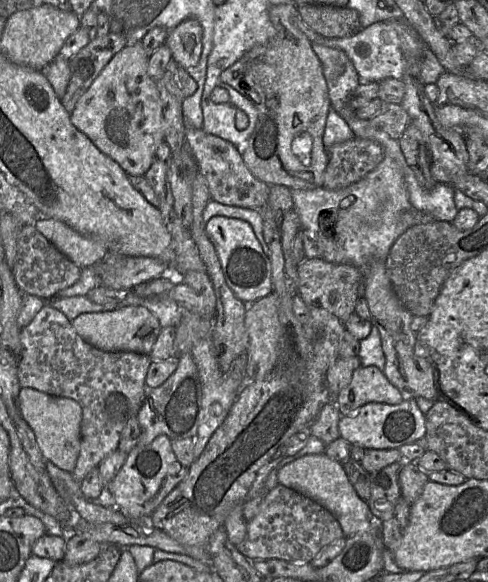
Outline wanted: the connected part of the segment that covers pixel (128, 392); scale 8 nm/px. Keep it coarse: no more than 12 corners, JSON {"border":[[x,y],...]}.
{"border":[[46,302],[21,387],[82,408],[81,480],[142,406],[150,355],[99,350]]}

